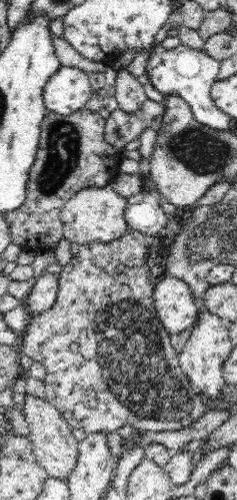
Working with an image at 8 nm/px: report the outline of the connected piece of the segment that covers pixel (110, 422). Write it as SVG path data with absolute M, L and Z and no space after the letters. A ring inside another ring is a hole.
M138 230L131 231L120 241L109 244L96 244L80 246L77 257L72 258L60 274L58 274L58 294L56 294L56 303L52 309L42 312L42 314L33 315L28 322L26 332L21 335L19 345L21 354L31 356L34 360L41 362L47 371L43 380L45 386L45 399L53 404L62 417L68 421L72 429L81 428L86 433L105 432L110 433L123 426L131 426L136 433L146 431L178 430L186 424L194 422L202 413L205 406L202 403L201 393L188 380L184 371L180 368L179 352L176 352L172 345L171 334L162 325L158 318L157 308L155 307L155 284L150 277L150 267L148 267L148 249L154 242L156 236L143 234Z

